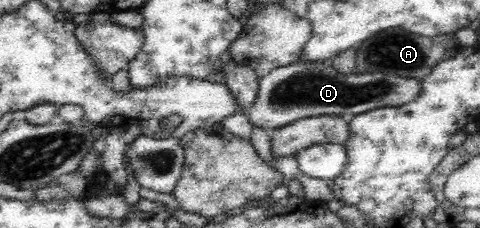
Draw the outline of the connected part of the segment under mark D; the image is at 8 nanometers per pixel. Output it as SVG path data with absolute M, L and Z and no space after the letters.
M323 59L321 62L298 61L259 79L257 98L248 111L248 118L253 127L268 131L324 115L341 117L351 114L355 118L377 108L407 105L417 98L419 90L421 85L417 78L401 78L375 71L344 74L333 66L332 59Z

